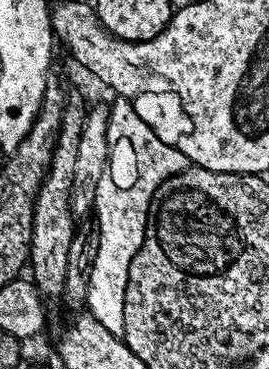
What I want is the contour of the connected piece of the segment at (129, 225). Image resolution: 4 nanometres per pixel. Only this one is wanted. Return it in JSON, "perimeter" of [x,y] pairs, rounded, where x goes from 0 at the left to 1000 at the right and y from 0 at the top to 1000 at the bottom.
{"perimeter":[[[442,260],[424,271],[431,276],[409,279],[398,312],[398,385],[413,396],[398,425],[398,461],[361,499],[346,561],[346,591],[364,615],[368,659],[361,661],[357,705],[342,715],[327,748],[316,840],[320,848],[342,851],[361,867],[361,878],[375,878],[394,897],[454,913],[465,889],[465,780],[480,759],[480,715],[494,705],[494,694],[509,694],[532,659],[546,583],[561,575],[561,542],[576,534],[576,509],[591,501],[599,474],[610,469],[610,463],[602,466],[606,439],[621,439],[617,469],[625,474],[665,472],[677,461],[695,458],[703,442],[677,412],[602,385],[561,355],[554,336],[539,336],[539,325],[524,325],[524,314],[476,268]]]}

